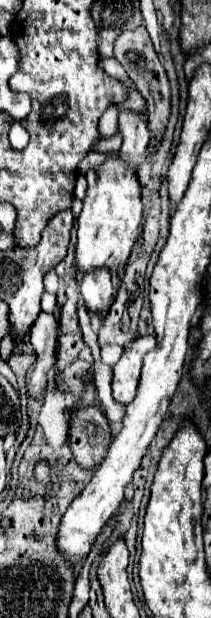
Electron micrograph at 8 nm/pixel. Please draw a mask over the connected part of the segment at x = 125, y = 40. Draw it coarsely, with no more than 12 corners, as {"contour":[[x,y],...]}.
{"contour":[[145,25],[115,41],[115,59],[147,99],[153,139],[169,117],[169,81]]}

